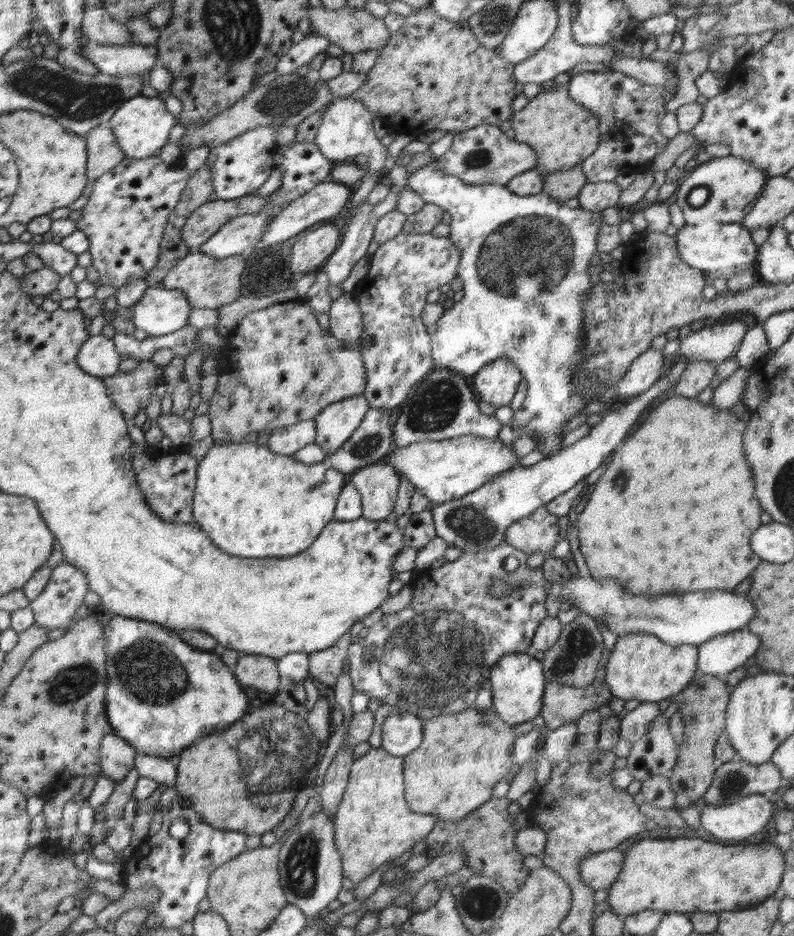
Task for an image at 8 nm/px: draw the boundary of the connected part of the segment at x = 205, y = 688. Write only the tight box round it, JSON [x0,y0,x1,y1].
[106,614,250,758]

